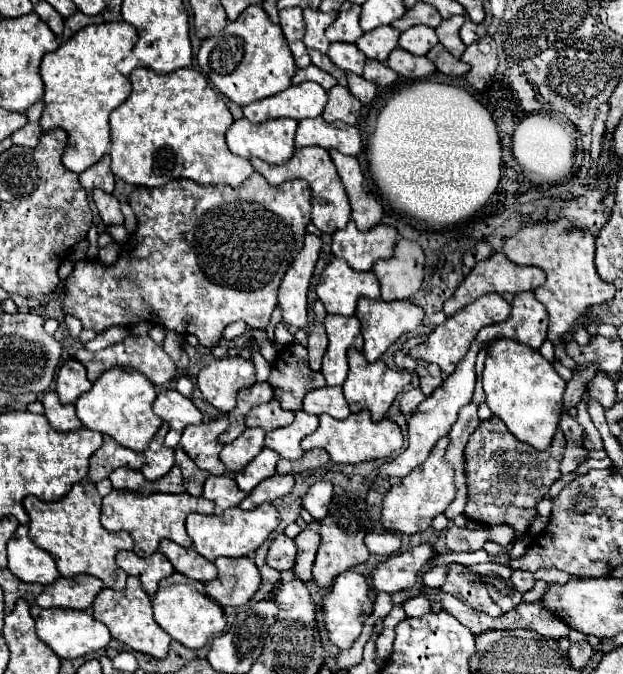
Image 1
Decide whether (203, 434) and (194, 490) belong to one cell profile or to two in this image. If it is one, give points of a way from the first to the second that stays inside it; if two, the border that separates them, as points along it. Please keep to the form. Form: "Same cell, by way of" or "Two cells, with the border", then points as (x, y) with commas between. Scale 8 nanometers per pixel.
Two cells, with the border (179, 446), (201, 470), (206, 470), (210, 475)

